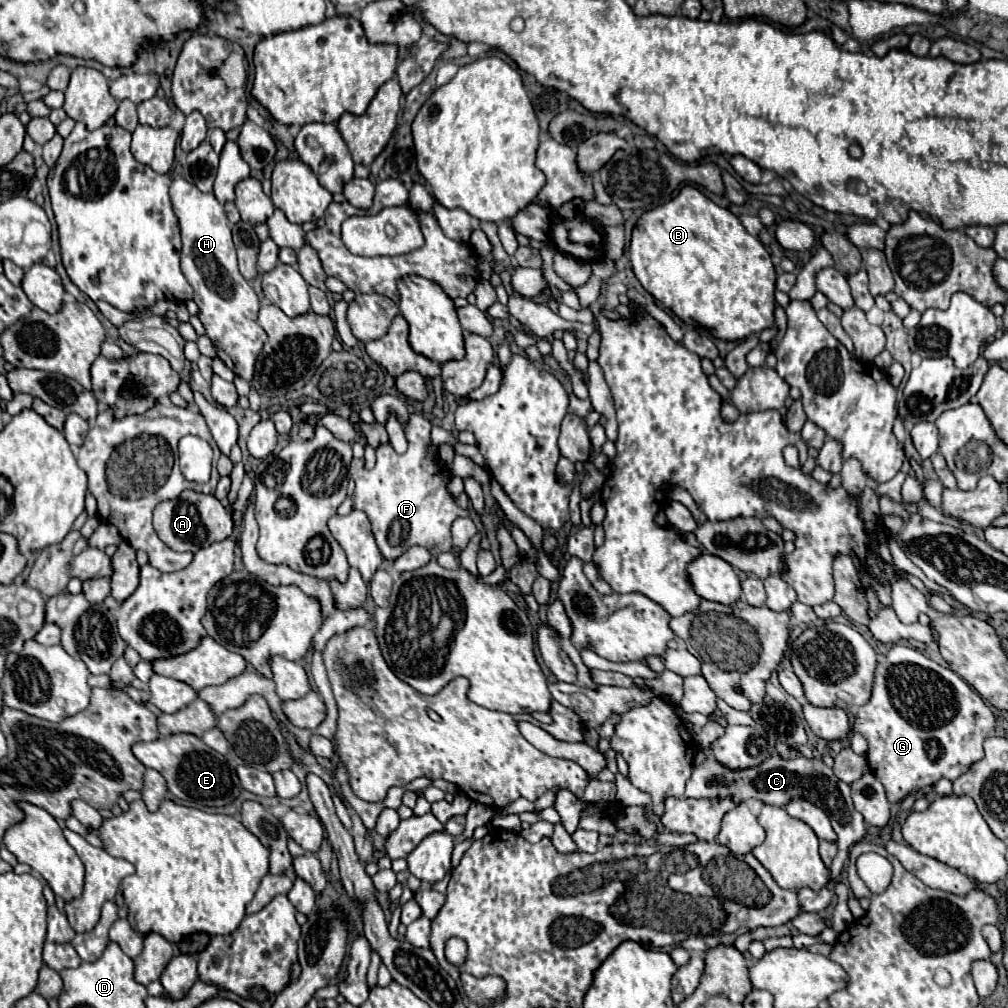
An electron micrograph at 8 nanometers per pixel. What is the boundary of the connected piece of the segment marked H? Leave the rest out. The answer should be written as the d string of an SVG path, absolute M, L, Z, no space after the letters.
M183 177L173 179L171 201L179 219L183 239L181 269L195 291L193 301L199 305L199 319L205 325L207 337L217 349L217 357L235 375L251 381L255 361L263 349L263 343L267 341L267 333L257 323L257 293L237 269L237 253L223 205L215 199L213 193L201 193L193 183L185 181Z

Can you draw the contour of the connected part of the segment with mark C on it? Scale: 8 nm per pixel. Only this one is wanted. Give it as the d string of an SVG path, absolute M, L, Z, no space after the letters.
M771 755L767 761L763 761L757 767L747 767L747 769L729 769L721 765L717 759L707 757L701 765L693 767L693 773L687 781L685 797L693 799L727 799L731 797L733 801L741 803L747 799L757 799L765 805L777 805L783 807L793 799L807 799L809 803L817 805L823 809L837 833L837 845L839 853L831 865L831 881L843 871L845 861L849 857L851 845L861 841L865 837L865 821L863 815L855 811L851 805L851 787L843 781L839 781L833 771L821 763L821 759L805 759L805 757L795 757L795 759L783 759L781 755Z

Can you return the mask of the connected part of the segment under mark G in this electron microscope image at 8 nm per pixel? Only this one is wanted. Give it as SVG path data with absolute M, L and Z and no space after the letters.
M893 645L885 661L875 669L875 683L871 699L857 709L853 731L861 733L869 741L867 763L873 775L883 783L889 803L901 803L909 793L921 791L947 777L955 781L975 761L983 757L983 741L991 735L995 717L957 673L931 661L921 651L907 645Z

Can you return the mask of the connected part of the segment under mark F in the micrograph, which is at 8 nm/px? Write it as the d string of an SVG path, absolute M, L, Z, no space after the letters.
M411 413L405 425L409 447L403 455L395 453L391 443L381 443L373 469L365 469L363 459L353 459L349 467L349 475L355 481L353 509L367 513L381 555L389 561L395 561L413 545L429 551L451 551L451 523L457 517L469 515L469 509L461 509L447 491L451 469L441 463L437 451L431 451L431 427L429 417Z

